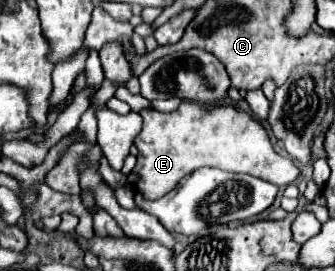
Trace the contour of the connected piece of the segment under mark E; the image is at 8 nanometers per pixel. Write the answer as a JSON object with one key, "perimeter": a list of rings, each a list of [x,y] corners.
{"perimeter":[[[183,100],[175,112],[145,108],[139,114],[143,116],[143,130],[137,136],[139,154],[133,174],[139,178],[135,192],[145,200],[161,198],[173,190],[181,178],[203,166],[253,174],[277,186],[287,186],[299,176],[299,168],[275,152],[263,124],[251,114],[237,110],[233,104],[203,106],[199,102]]]}

